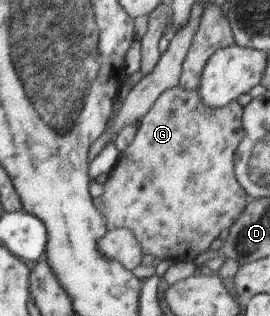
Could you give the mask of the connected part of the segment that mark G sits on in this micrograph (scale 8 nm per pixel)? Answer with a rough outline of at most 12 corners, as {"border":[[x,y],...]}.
{"border":[[166,89],[93,198],[193,260],[247,206],[235,100]]}

